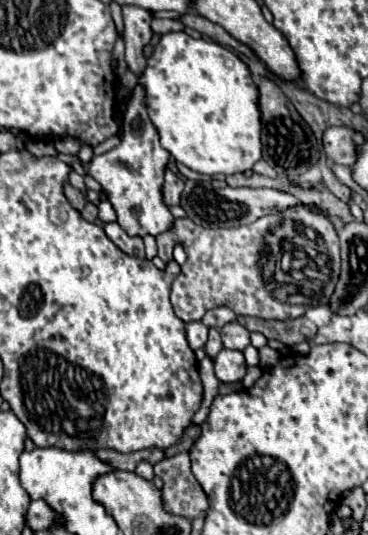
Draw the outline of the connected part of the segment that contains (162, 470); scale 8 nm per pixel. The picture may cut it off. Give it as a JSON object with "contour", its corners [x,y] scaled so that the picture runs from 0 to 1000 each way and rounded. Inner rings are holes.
{"contour":[[[511,847],[451,854],[418,869],[418,884],[446,899],[446,936],[457,955],[533,970],[565,955],[565,929],[516,880]]]}

